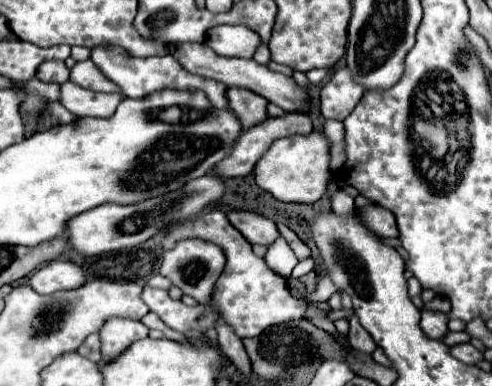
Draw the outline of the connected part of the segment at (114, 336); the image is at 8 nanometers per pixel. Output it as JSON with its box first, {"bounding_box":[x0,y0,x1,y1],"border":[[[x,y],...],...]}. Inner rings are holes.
{"bounding_box":[101,318,147,362],"border":[[[109,318],[105,326],[101,328],[101,352],[103,352],[103,362],[113,360],[117,354],[121,354],[131,342],[145,338],[147,336],[147,326],[131,320],[131,318]]]}

